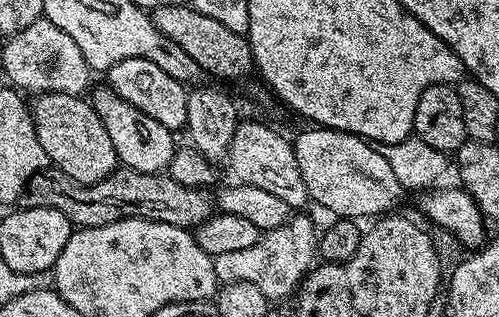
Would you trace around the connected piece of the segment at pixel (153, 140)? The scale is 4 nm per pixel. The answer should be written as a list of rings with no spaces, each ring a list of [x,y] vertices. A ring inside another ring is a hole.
[[[95,88],[91,89],[90,103],[98,118],[102,118],[102,126],[106,126],[110,142],[114,142],[117,161],[130,170],[163,173],[178,149],[178,142],[172,137],[175,136],[173,129],[162,126],[162,122],[150,118],[150,114],[142,114],[138,106],[130,106],[130,102],[126,102],[126,98],[119,96],[112,88]]]

